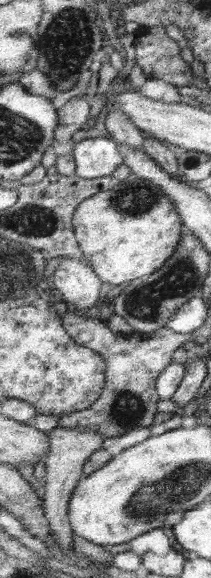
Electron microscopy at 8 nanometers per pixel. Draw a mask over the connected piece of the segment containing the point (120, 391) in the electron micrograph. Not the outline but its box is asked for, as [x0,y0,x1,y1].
[59,309,192,438]

